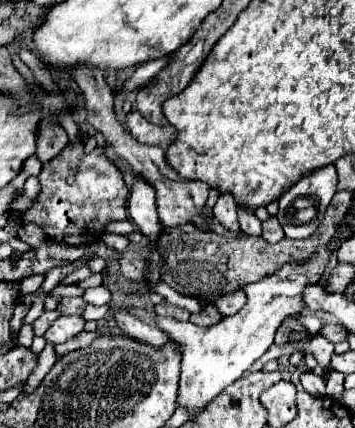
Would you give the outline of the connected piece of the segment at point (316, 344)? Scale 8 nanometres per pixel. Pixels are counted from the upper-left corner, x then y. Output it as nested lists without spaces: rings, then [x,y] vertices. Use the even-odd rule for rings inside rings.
[[[319,334],[307,341],[288,343],[282,346],[276,346],[273,344],[259,361],[255,361],[255,363],[243,373],[243,377],[247,377],[249,373],[259,371],[259,369],[270,360],[278,359],[283,355],[291,355],[296,352],[312,354],[317,360],[319,366],[327,370],[330,367],[331,355],[334,353],[334,344]]]

